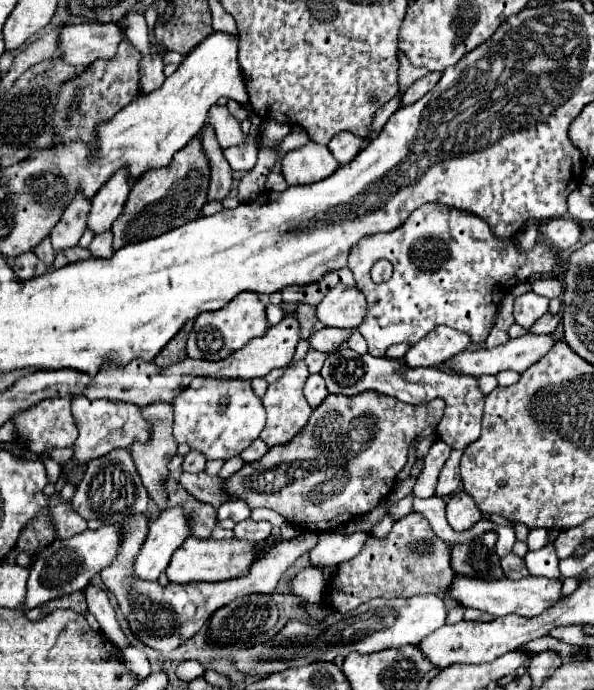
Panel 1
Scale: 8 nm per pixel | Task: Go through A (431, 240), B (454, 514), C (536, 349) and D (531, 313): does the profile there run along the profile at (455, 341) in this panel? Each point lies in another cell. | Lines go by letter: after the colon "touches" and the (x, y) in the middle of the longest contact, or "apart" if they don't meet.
A: touches (447, 326)
B: apart
C: touches (455, 354)
D: apart

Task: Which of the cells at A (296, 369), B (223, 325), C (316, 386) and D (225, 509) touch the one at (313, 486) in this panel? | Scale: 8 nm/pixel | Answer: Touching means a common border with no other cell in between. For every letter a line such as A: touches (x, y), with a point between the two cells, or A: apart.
A: touches (295, 435)
B: apart
C: touches (321, 402)
D: touches (244, 499)

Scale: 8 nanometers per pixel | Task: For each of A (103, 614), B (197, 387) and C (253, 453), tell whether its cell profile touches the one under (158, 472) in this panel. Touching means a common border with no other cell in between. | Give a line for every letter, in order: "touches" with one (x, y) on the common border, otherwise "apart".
A: apart
B: touches (172, 426)
C: apart

